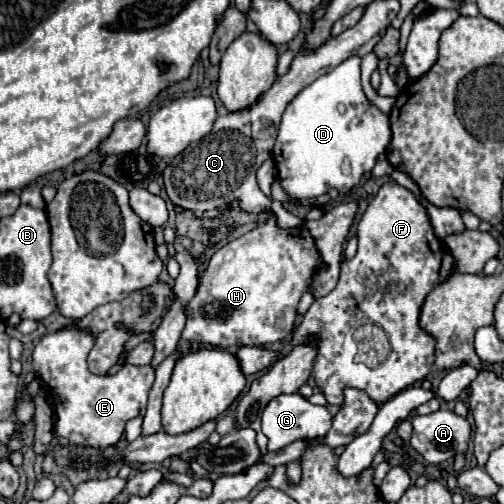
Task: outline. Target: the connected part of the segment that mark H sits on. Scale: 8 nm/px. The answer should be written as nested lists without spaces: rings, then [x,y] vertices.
[[[270,217],[210,257],[198,291],[186,305],[188,321],[182,339],[224,349],[282,341],[294,329],[298,301],[318,265],[320,255],[310,231],[304,225],[282,229],[276,217]]]

